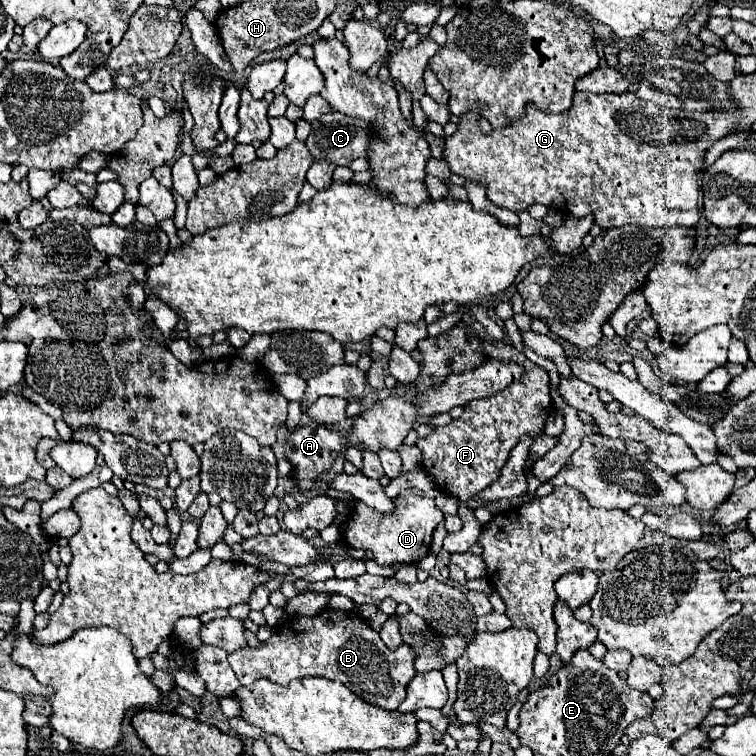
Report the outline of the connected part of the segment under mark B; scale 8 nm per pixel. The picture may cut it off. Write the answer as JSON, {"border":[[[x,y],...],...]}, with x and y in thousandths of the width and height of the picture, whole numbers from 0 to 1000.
{"border":[[[426,806],[415,816],[381,819],[365,832],[354,851],[344,853],[344,858],[331,858],[325,853],[323,858],[304,864],[302,874],[323,909],[331,909],[339,898],[381,906],[386,898],[397,896],[429,896],[458,906],[481,927],[511,940],[526,938],[537,922],[537,906],[550,893],[548,864],[540,853],[516,861],[503,840],[489,832],[484,819],[460,816],[460,811],[450,806]]]}

